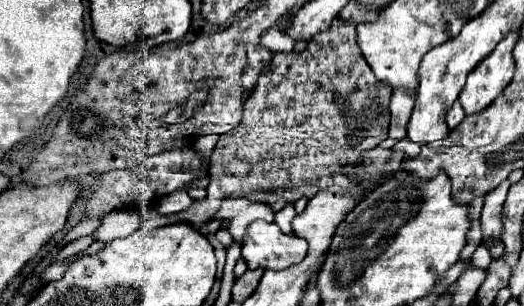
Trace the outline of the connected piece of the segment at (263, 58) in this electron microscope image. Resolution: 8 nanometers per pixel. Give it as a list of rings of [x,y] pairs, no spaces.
[[[253,44],[247,46],[247,66],[245,66],[243,78],[241,78],[245,94],[251,94],[255,90],[255,86],[257,86],[259,76],[269,72],[273,54],[275,52],[265,48],[265,46],[253,46]]]

